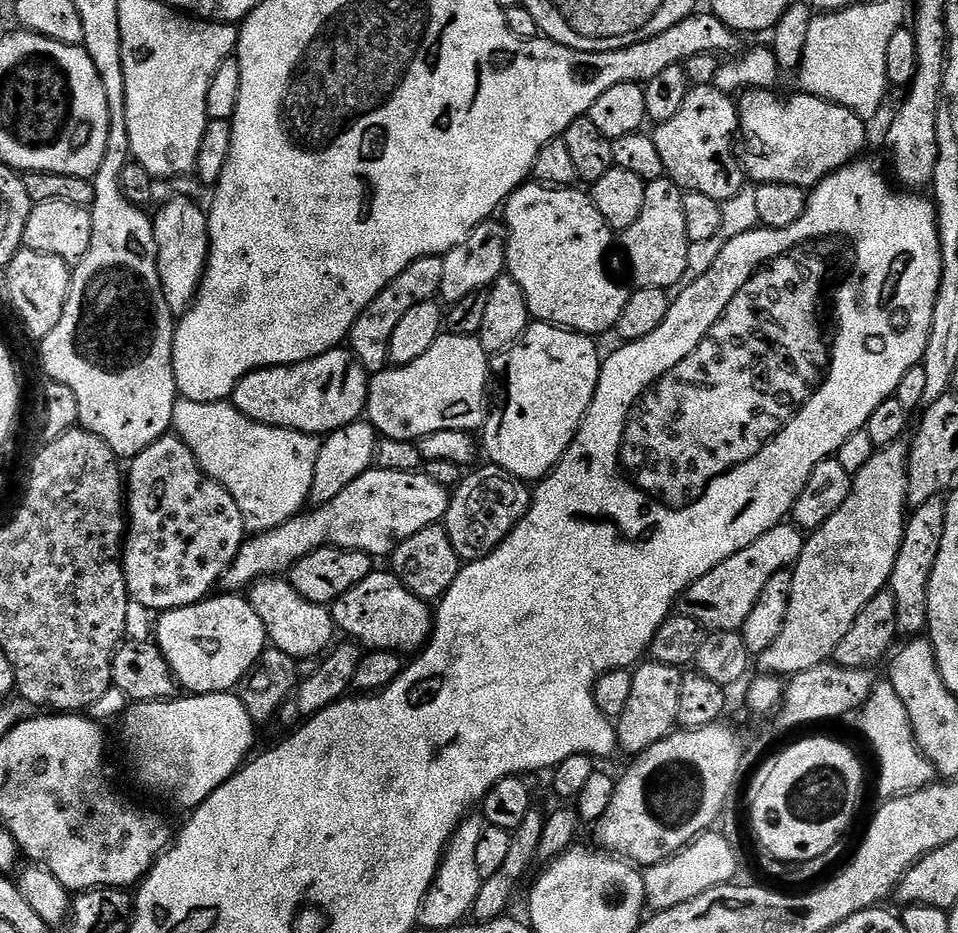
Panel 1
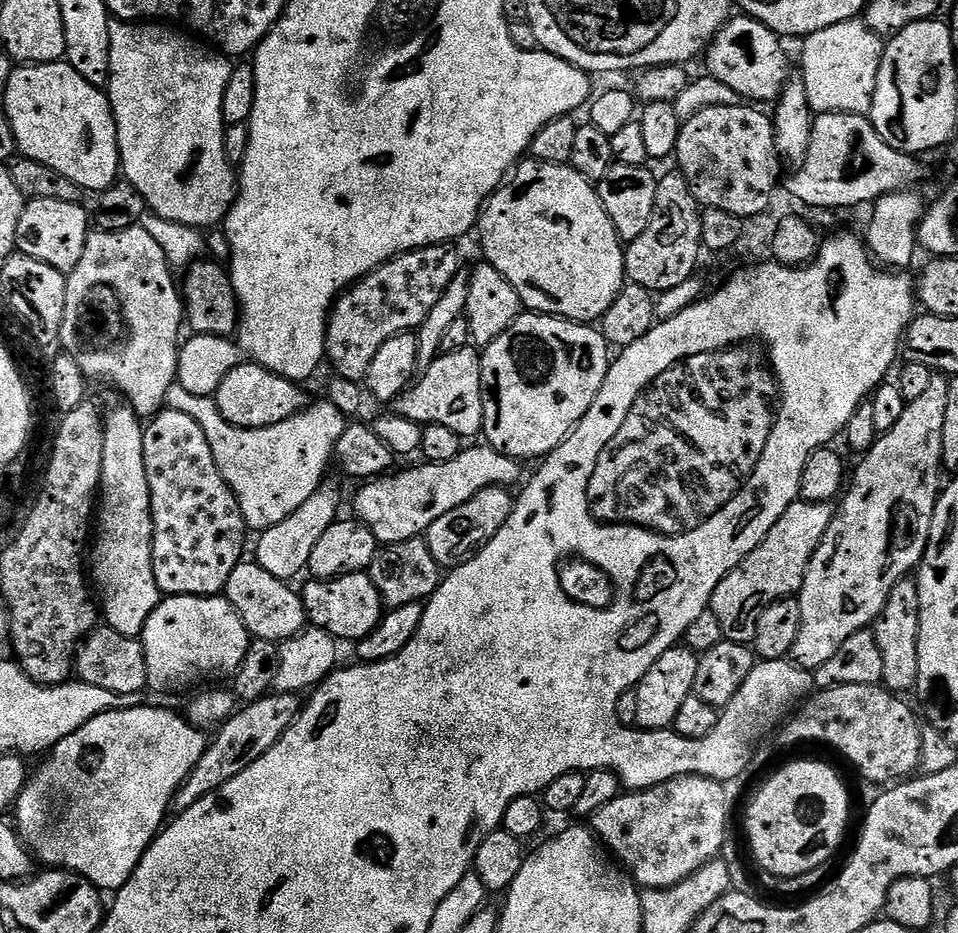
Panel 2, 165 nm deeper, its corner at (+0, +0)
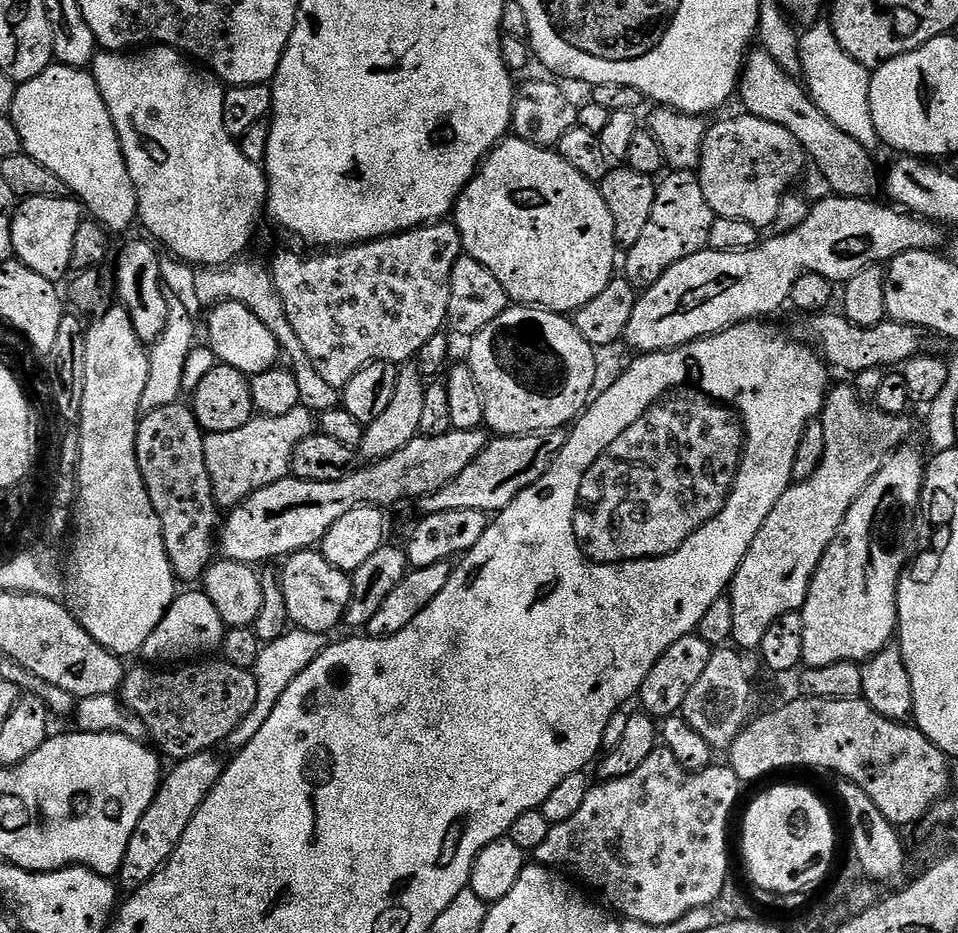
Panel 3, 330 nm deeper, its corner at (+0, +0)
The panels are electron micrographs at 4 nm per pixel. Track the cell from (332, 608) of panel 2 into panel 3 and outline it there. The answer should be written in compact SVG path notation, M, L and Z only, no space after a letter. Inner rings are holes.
M318 550L291 553L283 564L284 569L278 572L278 583L286 600L289 621L302 630L325 634L331 633L331 628L341 627L352 593L349 573L330 566Z

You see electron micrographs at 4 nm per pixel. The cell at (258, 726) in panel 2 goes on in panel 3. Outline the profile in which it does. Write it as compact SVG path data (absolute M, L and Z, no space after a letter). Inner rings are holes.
M215 751L194 754L185 760L175 761L172 769L163 773L160 789L154 794L154 802L142 814L138 826L134 826L134 834L130 834L130 846L126 846L126 854L118 873L118 884L125 893L131 894L141 888L174 854L176 843L186 834L186 826L190 826L190 818L198 810L198 806L210 794L210 790L218 782L226 767L225 761L216 757Z

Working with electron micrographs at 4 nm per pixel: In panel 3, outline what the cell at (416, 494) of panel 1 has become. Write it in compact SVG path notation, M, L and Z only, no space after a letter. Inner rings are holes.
M555 428L545 432L531 432L529 436L496 436L489 439L488 444L442 490L438 490L429 496L421 496L418 504L422 506L424 516L430 514L442 514L442 510L478 510L495 514L501 512L526 486L534 486L542 474L548 472L549 466L554 462L554 458L562 450L564 443L568 441L568 432L564 428Z

